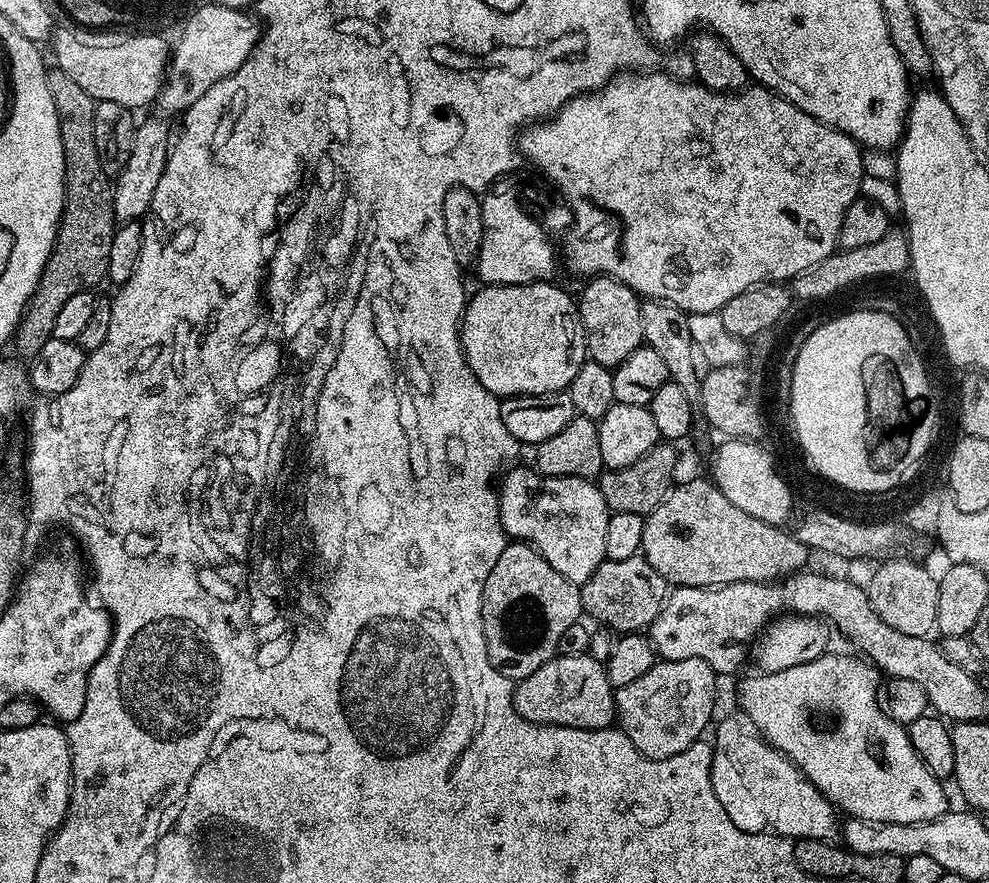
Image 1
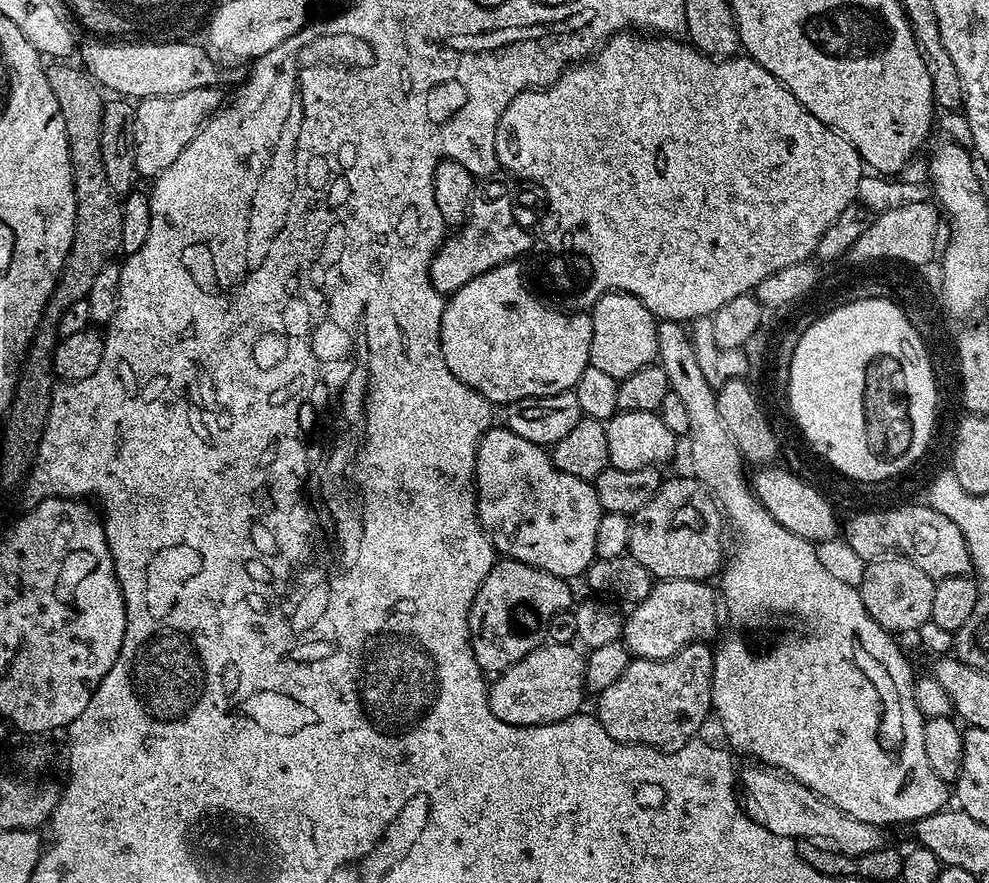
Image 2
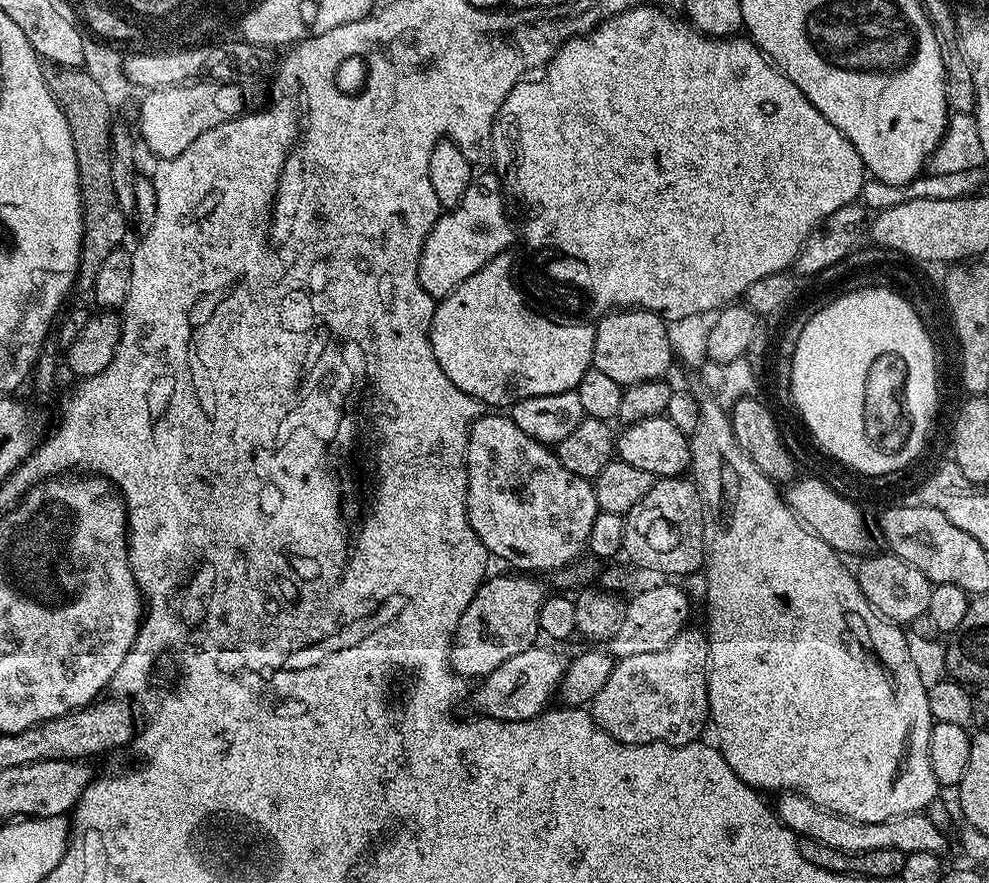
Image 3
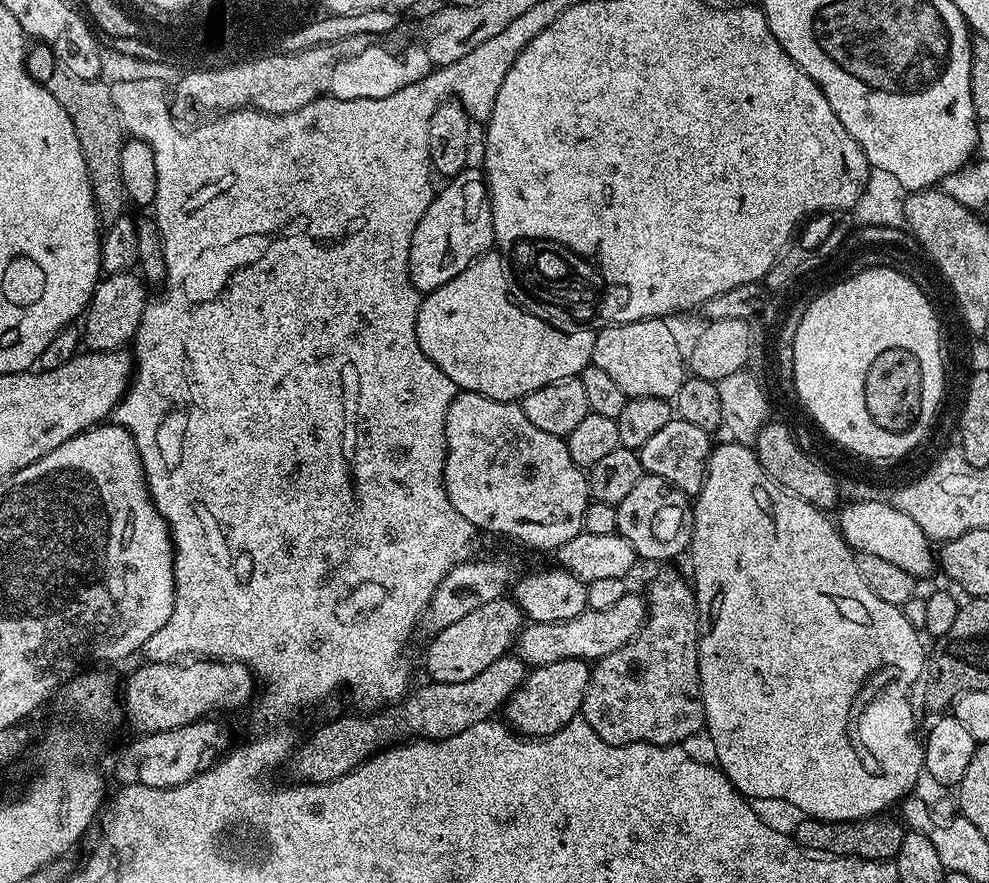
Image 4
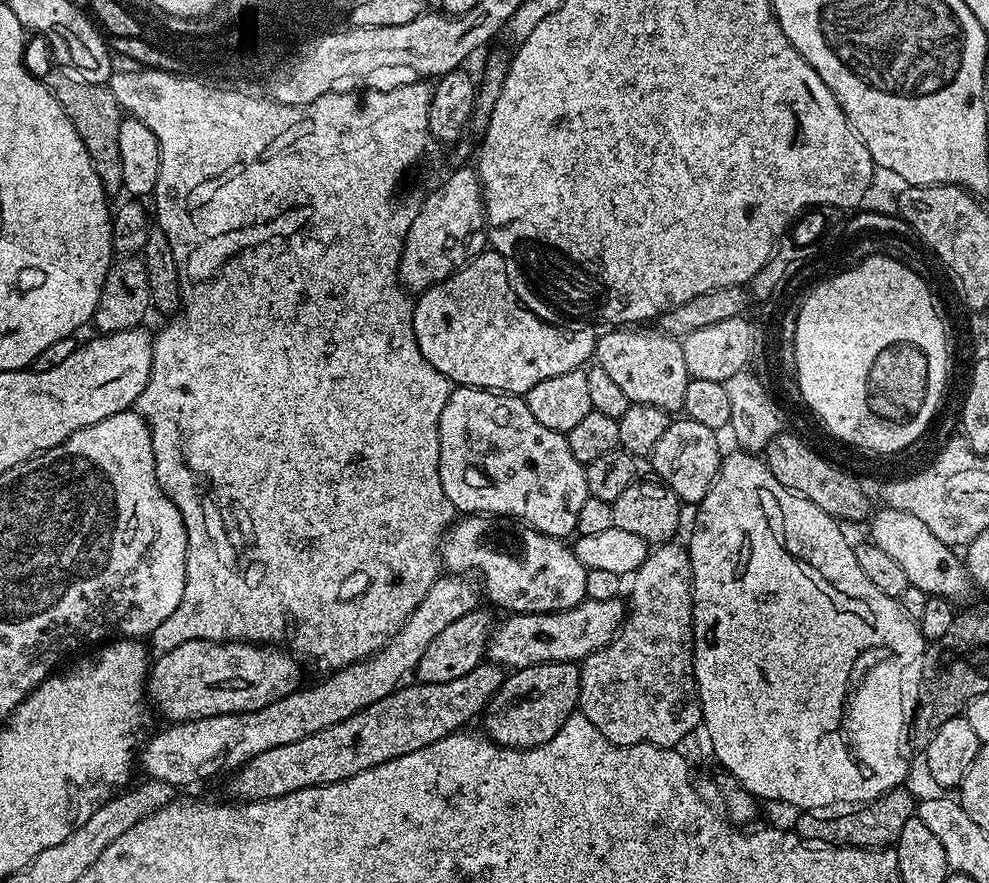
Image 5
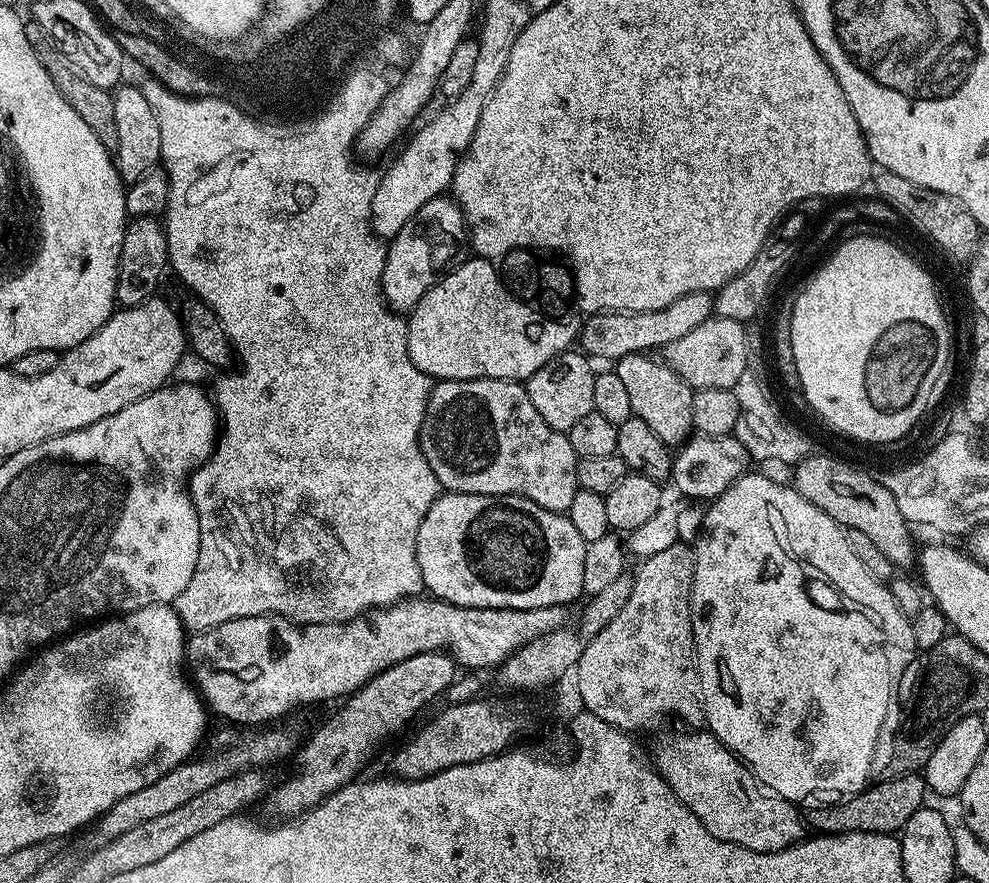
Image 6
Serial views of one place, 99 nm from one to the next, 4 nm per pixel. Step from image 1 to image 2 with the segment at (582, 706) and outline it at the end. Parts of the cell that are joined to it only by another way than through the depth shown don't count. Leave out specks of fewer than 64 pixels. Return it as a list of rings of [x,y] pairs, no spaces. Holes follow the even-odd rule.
[[[575,643],[541,644],[526,654],[526,658],[514,662],[491,681],[488,705],[493,721],[510,722],[514,726],[538,726],[577,715],[583,709],[580,707],[584,704],[584,696],[586,697],[585,667],[585,653]]]

